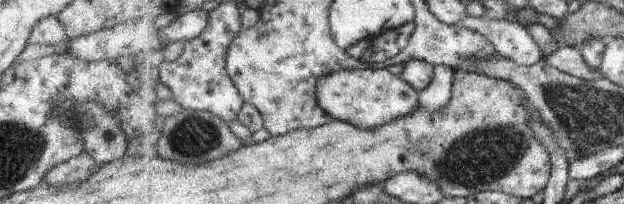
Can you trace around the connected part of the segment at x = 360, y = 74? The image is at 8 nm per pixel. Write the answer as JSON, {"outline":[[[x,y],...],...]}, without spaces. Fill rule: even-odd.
{"outline":[[[386,68],[364,70],[341,70],[318,79],[316,96],[320,106],[332,115],[335,120],[341,120],[355,127],[381,127],[396,119],[409,115],[420,105],[420,91],[410,83],[393,75]]]}

